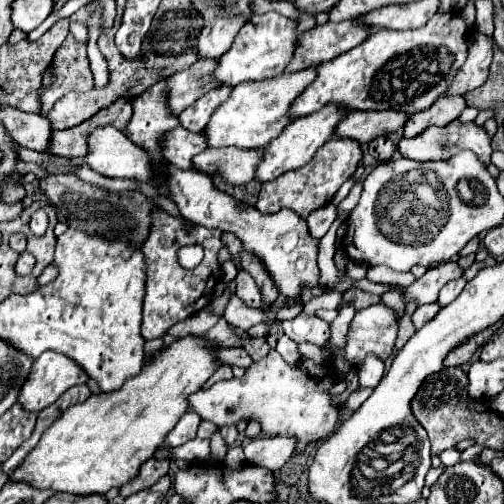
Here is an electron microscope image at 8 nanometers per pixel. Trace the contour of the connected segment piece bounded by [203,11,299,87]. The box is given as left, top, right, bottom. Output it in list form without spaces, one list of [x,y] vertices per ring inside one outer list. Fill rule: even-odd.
[[[275,11],[263,13],[263,15],[251,15],[251,19],[243,25],[243,29],[237,33],[233,47],[221,57],[219,67],[213,71],[213,75],[205,77],[203,81],[217,79],[223,85],[239,85],[243,81],[259,81],[269,79],[275,75],[281,75],[285,67],[291,61],[291,55],[295,53],[297,41],[299,41],[299,23],[293,19],[287,19]]]

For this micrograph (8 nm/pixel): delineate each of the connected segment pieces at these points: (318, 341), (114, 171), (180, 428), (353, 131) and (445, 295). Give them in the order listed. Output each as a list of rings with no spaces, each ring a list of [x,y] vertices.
[[[299,313],[291,321],[283,321],[283,331],[287,337],[291,337],[295,343],[311,341],[315,345],[323,345],[329,337],[329,323],[325,323],[319,317],[307,317],[305,313]]]
[[[101,127],[89,135],[85,163],[105,177],[137,177],[147,181],[147,157],[115,127]]]
[[[185,413],[179,423],[175,425],[175,429],[167,435],[167,445],[173,445],[173,447],[179,447],[183,443],[187,443],[189,439],[195,439],[197,435],[197,427],[201,423],[201,417],[197,413]]]
[[[351,111],[339,125],[335,135],[339,137],[351,137],[357,139],[359,143],[369,143],[375,137],[387,135],[387,133],[395,133],[399,129],[403,129],[403,125],[407,123],[409,115],[403,111],[379,111],[379,113],[359,113],[359,111]]]
[[[461,277],[461,279],[455,279],[455,281],[449,281],[441,291],[439,291],[439,305],[441,307],[445,307],[445,305],[449,305],[461,291],[463,291],[463,287],[465,287],[465,277]]]

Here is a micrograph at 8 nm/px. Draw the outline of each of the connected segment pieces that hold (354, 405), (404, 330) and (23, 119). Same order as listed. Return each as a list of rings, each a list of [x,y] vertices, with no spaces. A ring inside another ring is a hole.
[[[359,389],[359,391],[353,391],[353,393],[349,395],[349,399],[345,401],[345,407],[353,413],[353,411],[357,411],[357,409],[361,407],[361,403],[363,403],[369,395],[371,395],[371,389]]]
[[[406,305],[405,314],[399,320],[399,329],[397,333],[397,339],[395,342],[395,348],[401,350],[405,343],[414,335],[416,328],[414,327],[411,316],[415,311],[415,305]]]
[[[1,107],[1,119],[5,129],[21,147],[35,149],[35,151],[45,151],[49,147],[51,133],[53,133],[49,119],[13,107]]]

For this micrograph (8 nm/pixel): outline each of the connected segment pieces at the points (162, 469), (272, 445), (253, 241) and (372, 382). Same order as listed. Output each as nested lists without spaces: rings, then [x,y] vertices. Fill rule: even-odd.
[[[151,457],[151,459],[147,459],[141,465],[139,475],[133,477],[127,485],[123,485],[119,493],[123,497],[129,497],[133,493],[139,493],[139,491],[155,485],[163,475],[167,475],[167,471],[169,471],[169,461],[167,459],[155,459],[155,457]]]
[[[257,437],[245,445],[247,463],[255,463],[265,469],[281,469],[295,449],[293,437]]]
[[[171,165],[171,173],[167,173],[167,177],[171,177],[171,199],[177,203],[181,215],[197,225],[235,233],[241,239],[243,247],[265,265],[283,303],[293,305],[301,299],[305,289],[319,287],[319,267],[317,267],[319,239],[311,237],[305,219],[299,217],[295,211],[281,209],[275,215],[263,215],[255,207],[239,211],[235,209],[235,199],[215,189],[211,177],[205,173],[173,169]]]
[[[367,357],[359,367],[359,387],[377,387],[381,377],[385,375],[385,365],[377,357]]]

